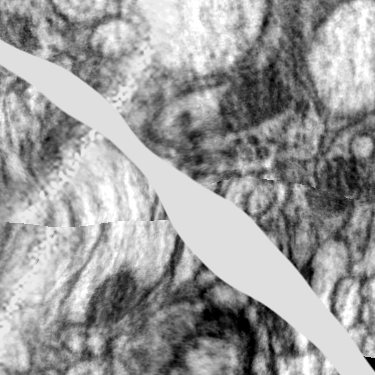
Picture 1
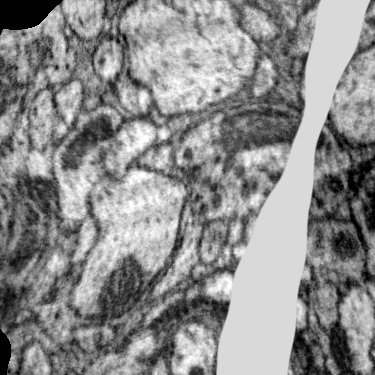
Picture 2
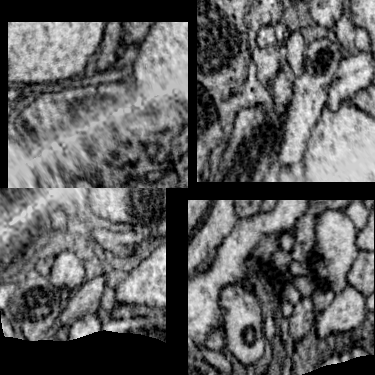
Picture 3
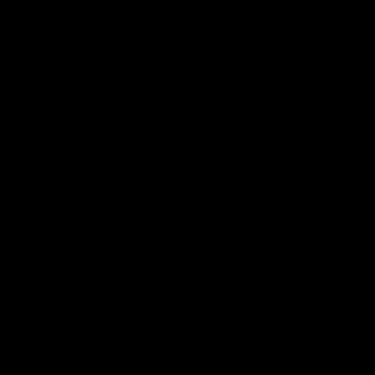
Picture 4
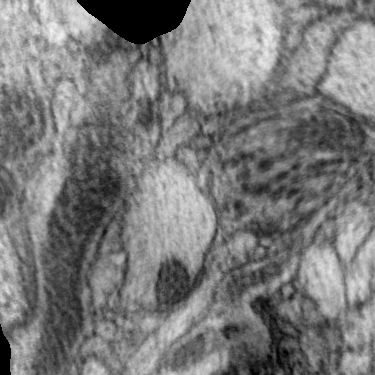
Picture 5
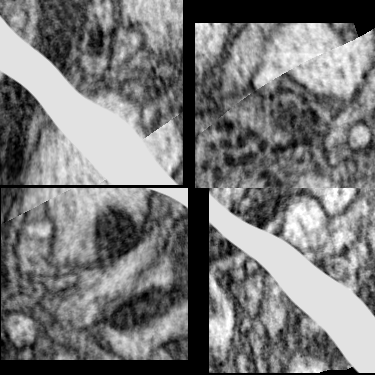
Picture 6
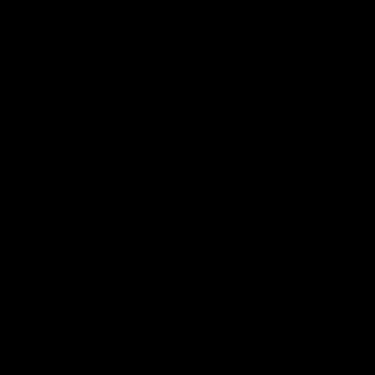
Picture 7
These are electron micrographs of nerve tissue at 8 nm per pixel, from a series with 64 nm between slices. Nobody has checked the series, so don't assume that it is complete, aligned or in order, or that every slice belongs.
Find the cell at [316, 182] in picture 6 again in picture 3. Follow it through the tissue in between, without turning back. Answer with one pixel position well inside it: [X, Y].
[359, 215]

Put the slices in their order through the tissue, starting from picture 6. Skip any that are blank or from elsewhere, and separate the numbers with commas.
6, 5, 3, 2, 1

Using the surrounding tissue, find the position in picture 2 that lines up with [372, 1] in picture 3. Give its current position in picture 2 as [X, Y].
[151, 50]

